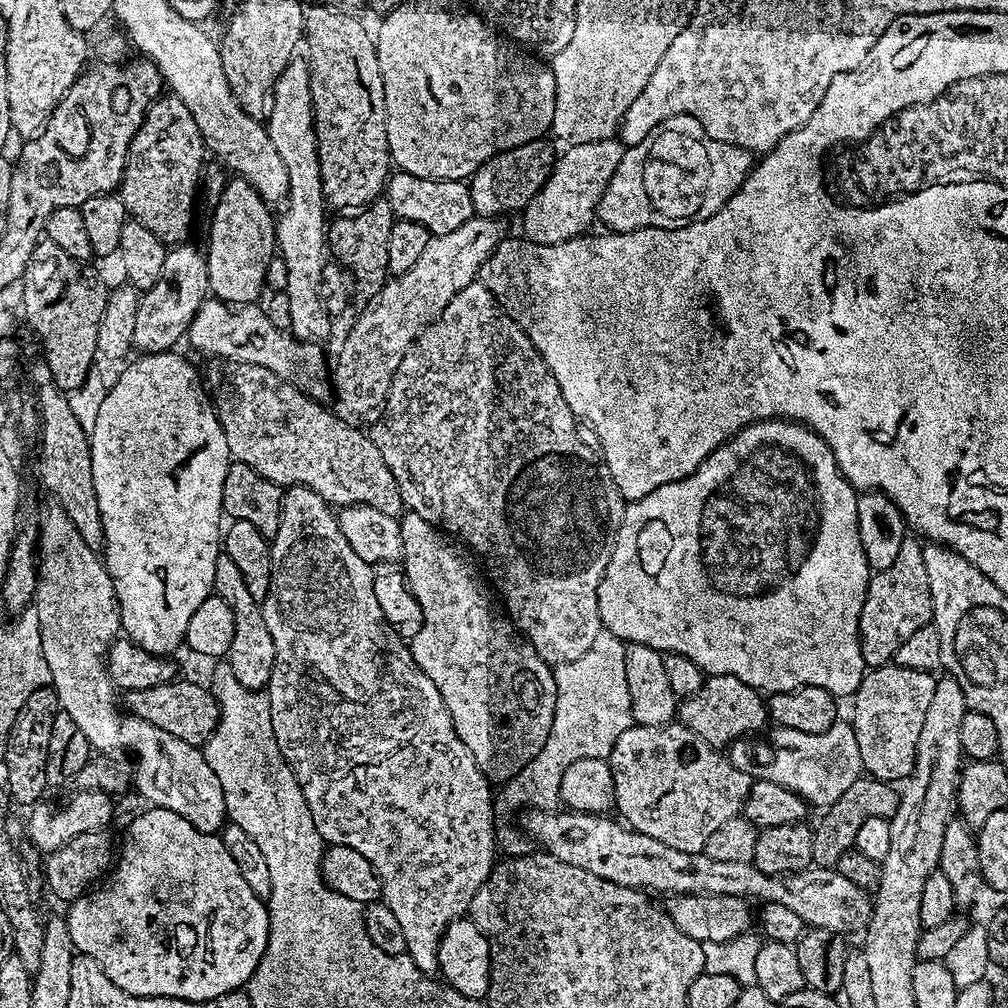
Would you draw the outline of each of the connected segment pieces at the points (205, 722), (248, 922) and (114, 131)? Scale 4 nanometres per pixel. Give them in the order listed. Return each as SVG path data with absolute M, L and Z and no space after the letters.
M183 678L171 684L152 686L150 690L125 692L122 704L131 715L153 724L158 730L166 730L174 738L182 738L188 744L203 745L212 737L212 732L220 720L220 705L215 695L200 684L187 684Z
M149 807L147 811L129 822L128 829L124 832L124 845L121 848L119 845L118 848L118 859L111 873L112 881L105 888L97 887L67 905L66 921L73 949L79 955L81 952L82 955L97 960L107 980L114 982L114 986L118 986L124 992L135 996L169 996L175 1000L213 1000L219 996L225 996L228 992L243 989L248 979L256 973L256 967L260 965L268 945L268 910L265 901L249 886L248 878L242 874L238 862L232 857L219 835L190 826L186 818L174 814L172 810Z
M135 58L129 64L112 64L116 62L104 62L108 64L96 64L92 69L84 70L76 81L70 86L69 90L61 98L59 105L65 107L68 110L76 112L81 124L82 124L82 146L80 150L74 150L66 146L59 138L58 135L52 134L49 136L46 130L41 130L31 139L27 141L28 144L20 152L20 157L15 157L14 167L12 170L12 181L10 182L10 194L18 199L26 199L28 204L32 204L32 208L36 208L36 212L53 212L59 208L79 208L82 202L86 202L86 198L94 198L95 196L106 196L115 193L120 187L120 180L124 176L124 167L126 166L126 158L128 157L128 151L130 150L130 142L134 138L134 134L138 134L138 130L142 126L144 116L148 112L148 107L155 102L162 95L162 81L160 78L160 72L156 68L156 65L147 58Z

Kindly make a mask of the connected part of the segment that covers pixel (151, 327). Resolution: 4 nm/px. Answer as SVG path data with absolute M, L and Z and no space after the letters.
M181 242L169 247L164 253L162 274L158 274L158 282L147 288L136 305L133 349L141 348L139 351L144 354L175 349L175 344L185 339L188 326L205 301L208 291L208 262L205 253L201 249L199 252L192 242Z

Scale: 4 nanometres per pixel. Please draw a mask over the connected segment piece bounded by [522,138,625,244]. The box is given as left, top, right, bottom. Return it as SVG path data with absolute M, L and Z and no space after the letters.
M619 139L599 140L574 144L563 149L565 152L555 157L552 173L541 186L534 198L522 210L524 216L523 239L536 244L557 244L575 236L585 235L588 227L596 220L596 207L618 162L622 162L625 145Z

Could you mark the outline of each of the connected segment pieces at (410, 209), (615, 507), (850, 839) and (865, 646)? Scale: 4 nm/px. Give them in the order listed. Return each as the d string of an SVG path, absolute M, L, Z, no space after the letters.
M396 170L388 177L386 199L393 217L421 224L436 238L447 238L474 214L468 184L462 180L431 180Z
M474 282L466 286L461 292L454 294L454 298L450 298L450 304L446 306L446 310L442 310L442 314L433 324L424 327L424 331L416 337L409 346L408 353L402 358L392 379L388 396L384 399L382 411L376 418L376 425L370 429L370 435L374 446L378 446L382 454L382 462L386 462L390 474L394 474L394 482L404 499L404 508L418 514L418 518L430 522L432 527L441 533L449 537L457 536L452 538L461 545L469 544L484 559L484 568L488 571L493 586L500 591L505 610L512 615L511 623L518 632L520 627L519 635L532 645L549 666L582 658L582 654L586 654L586 650L594 646L594 638L598 638L602 631L602 602L598 598L598 586L604 581L604 571L612 553L614 530L620 527L626 501L613 484L601 457L594 448L592 453L591 446L584 444L583 438L580 437L580 432L576 429L576 416L570 410L566 398L562 398L562 390L554 374L530 342L528 335L512 321L487 285Z
M871 778L856 780L854 786L850 786L850 790L846 790L846 794L842 794L842 798L838 798L838 802L830 805L821 815L824 817L814 824L812 864L817 868L835 868L838 858L842 858L842 854L853 851L856 835L862 822L866 822L866 818L882 818L891 821L892 815L898 810L900 801L900 792L892 788L895 787L886 780Z
M906 538L902 547L898 549L898 555L887 570L875 573L869 579L866 598L862 602L862 614L860 615L860 649L865 665L869 669L883 668L893 663L898 646L914 634L914 630L922 630L922 626L932 622L932 599L930 598L930 582L926 578L926 562L921 541L916 538Z

